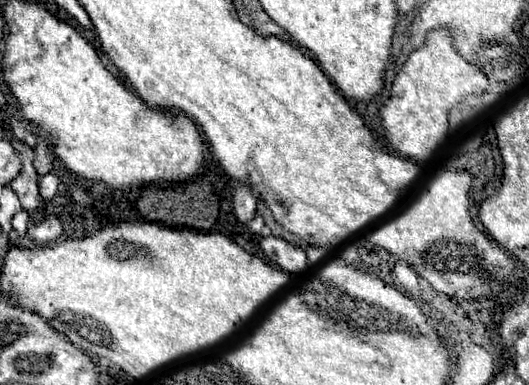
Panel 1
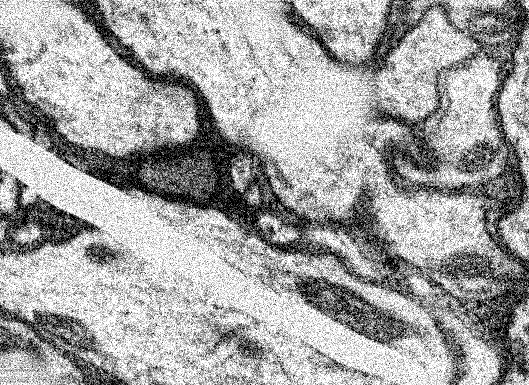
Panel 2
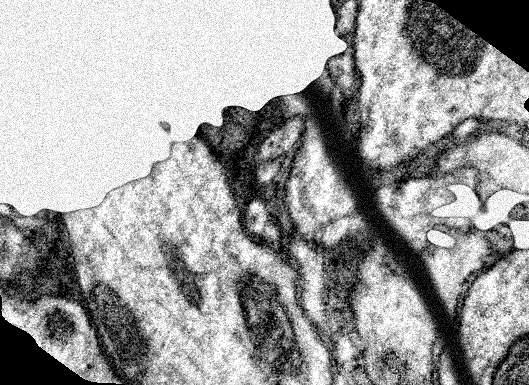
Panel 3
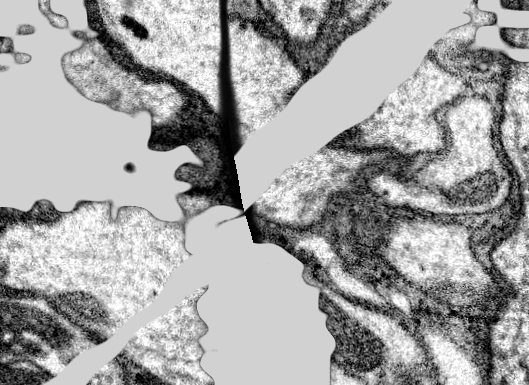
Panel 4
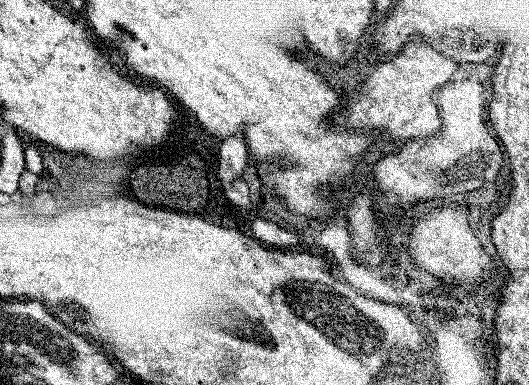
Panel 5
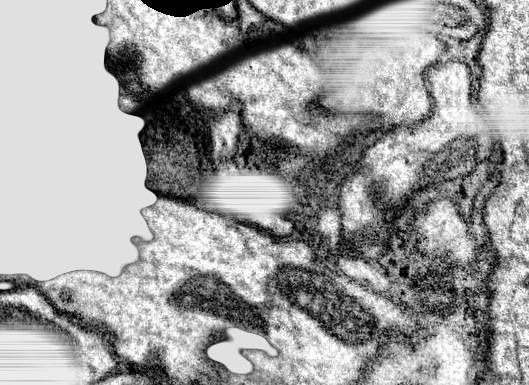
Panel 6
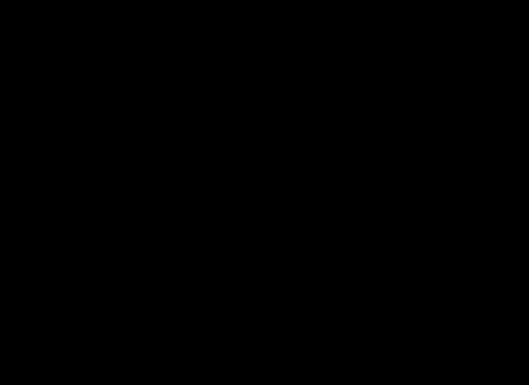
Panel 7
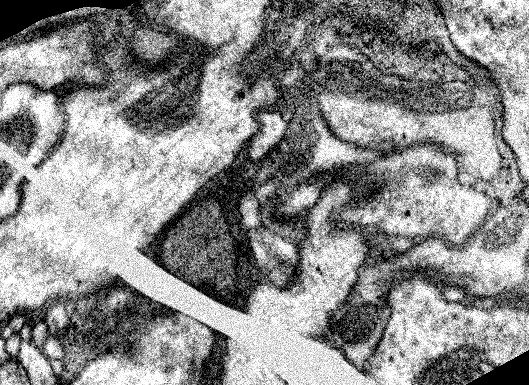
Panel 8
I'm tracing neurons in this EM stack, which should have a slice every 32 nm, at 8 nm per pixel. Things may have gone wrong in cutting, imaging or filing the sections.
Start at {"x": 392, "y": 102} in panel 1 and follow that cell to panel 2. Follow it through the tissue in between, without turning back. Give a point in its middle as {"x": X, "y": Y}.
{"x": 406, "y": 89}

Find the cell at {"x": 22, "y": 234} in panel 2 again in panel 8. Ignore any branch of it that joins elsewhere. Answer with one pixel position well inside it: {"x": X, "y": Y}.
{"x": 58, "y": 321}

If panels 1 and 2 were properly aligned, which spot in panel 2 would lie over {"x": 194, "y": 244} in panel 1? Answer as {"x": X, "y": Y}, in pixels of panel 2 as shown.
{"x": 193, "y": 217}

